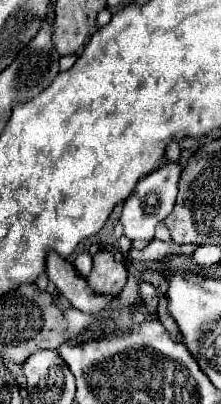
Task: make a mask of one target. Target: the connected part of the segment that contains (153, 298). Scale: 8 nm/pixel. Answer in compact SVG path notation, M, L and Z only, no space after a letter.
M141 282L139 292L141 292L141 296L143 296L143 302L147 304L147 310L149 310L151 314L157 314L159 298L157 298L157 290L155 290L155 286L151 286L149 282Z

